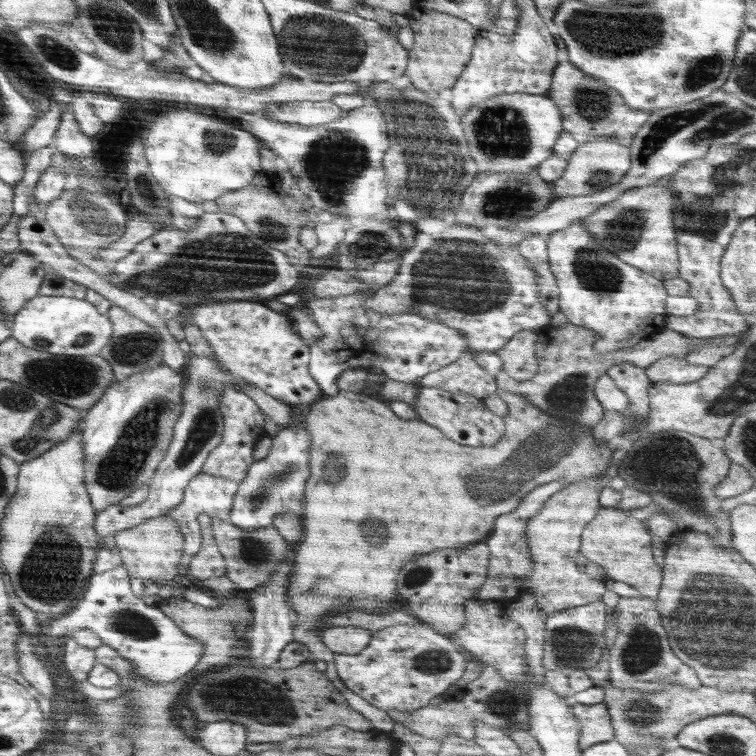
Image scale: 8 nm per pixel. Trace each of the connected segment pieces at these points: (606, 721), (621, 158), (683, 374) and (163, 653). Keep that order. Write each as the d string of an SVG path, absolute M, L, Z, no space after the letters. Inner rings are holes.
M573 702L571 711L580 723L578 745L583 751L594 744L604 743L615 739L614 728L604 702L600 704L578 704Z
M598 137L578 146L578 150L568 160L568 168L564 169L562 177L551 184L554 198L584 196L618 184L622 176L630 170L632 156L628 156L628 152L629 148L618 144L618 140L613 137Z
M668 355L647 366L645 373L653 383L664 381L684 384L700 380L708 372L708 369L707 366L701 364L687 363L685 358Z
M123 562L106 572L93 573L82 592L83 595L73 604L68 614L64 614L62 618L50 624L48 630L52 638L67 640L74 632L87 629L94 636L99 637L104 645L111 646L118 655L130 661L136 667L136 675L149 680L154 685L182 679L182 676L188 675L202 659L202 653L205 651L202 642L196 642L192 636L184 634L159 608L147 606L141 598L131 592L131 576Z

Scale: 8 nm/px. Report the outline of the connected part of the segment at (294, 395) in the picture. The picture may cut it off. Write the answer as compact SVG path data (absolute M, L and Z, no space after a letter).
M228 300L190 305L184 315L202 331L204 338L211 344L215 360L209 360L205 356L188 357L183 369L187 377L185 391L182 393L182 414L174 425L168 452L154 471L148 486L149 496L136 506L123 508L114 504L98 512L94 528L101 538L113 536L149 518L167 514L167 510L182 502L184 488L201 473L209 452L221 441L223 415L219 406L225 388L237 388L239 382L244 381L295 408L309 406L313 401L323 398L318 383L308 370L309 346L294 331L294 323L287 315L260 302Z

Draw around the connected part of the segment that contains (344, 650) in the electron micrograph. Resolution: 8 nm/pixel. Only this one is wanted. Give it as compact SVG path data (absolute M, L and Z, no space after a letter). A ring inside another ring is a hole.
M342 627L322 630L322 643L336 654L356 656L371 640L364 628Z

